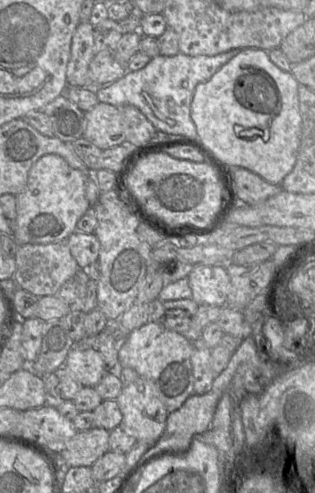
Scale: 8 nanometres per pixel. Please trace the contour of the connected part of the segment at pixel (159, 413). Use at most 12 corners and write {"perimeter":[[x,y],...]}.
{"perimeter":[[143,377],[116,399],[120,425],[137,442],[155,444],[168,411]]}

